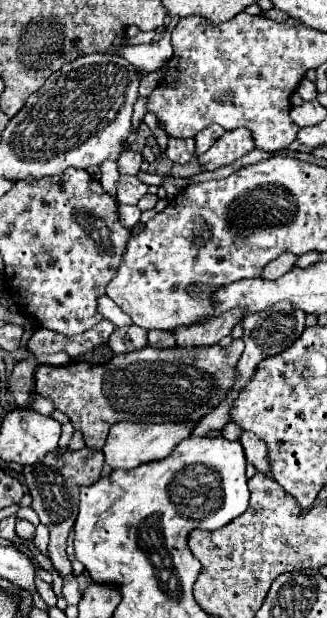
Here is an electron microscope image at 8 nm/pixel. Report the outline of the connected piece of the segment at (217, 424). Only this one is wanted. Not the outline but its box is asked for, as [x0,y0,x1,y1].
[192,384,238,436]

